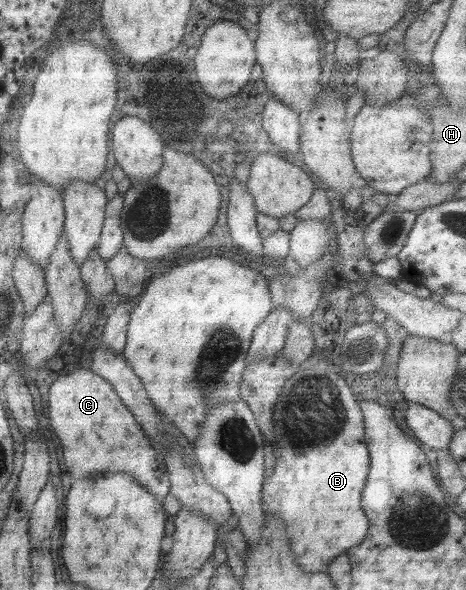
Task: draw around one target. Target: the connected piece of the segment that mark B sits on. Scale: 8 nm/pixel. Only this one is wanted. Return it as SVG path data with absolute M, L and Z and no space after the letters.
M323 364L321 368L313 366L309 369L298 368L295 370L294 374L285 380L283 384L283 392L279 396L279 400L275 402L271 410L271 423L273 423L273 428L271 428L271 436L279 436L277 438L277 452L279 456L275 458L275 464L271 468L271 474L267 480L263 480L263 484L260 490L260 503L261 510L263 514L277 514L281 520L283 520L283 531L287 535L287 543L289 543L289 548L294 556L294 562L300 567L302 572L326 572L327 564L329 560L339 556L343 550L359 544L365 535L367 534L367 518L363 516L361 508L359 508L359 492L363 488L363 482L365 482L365 474L367 474L367 468L369 468L369 456L367 456L367 448L365 448L364 436L363 436L363 416L361 416L361 410L359 410L358 401L356 394L349 392L347 388L347 379L335 373L334 371L323 370Z

